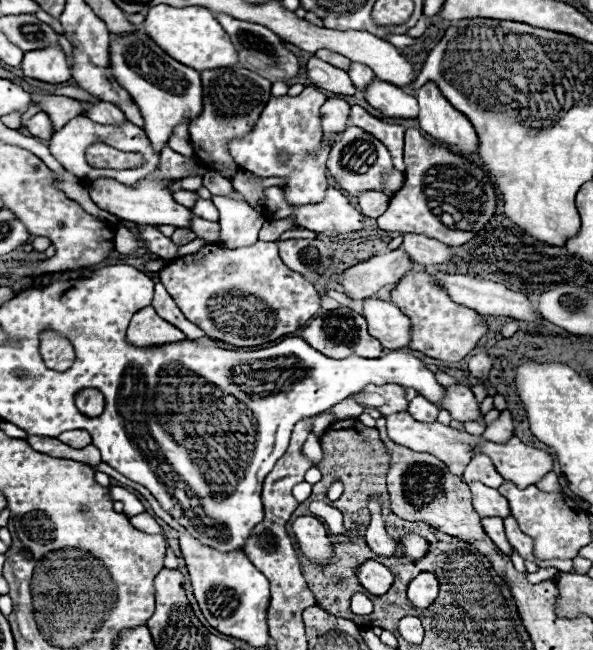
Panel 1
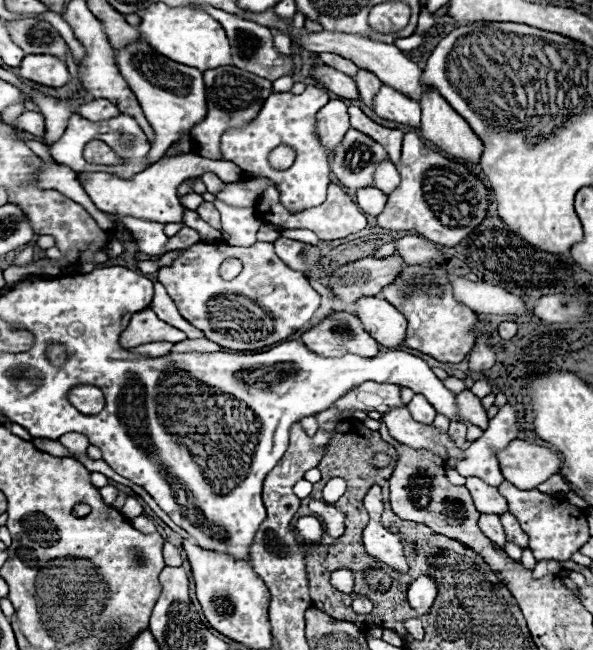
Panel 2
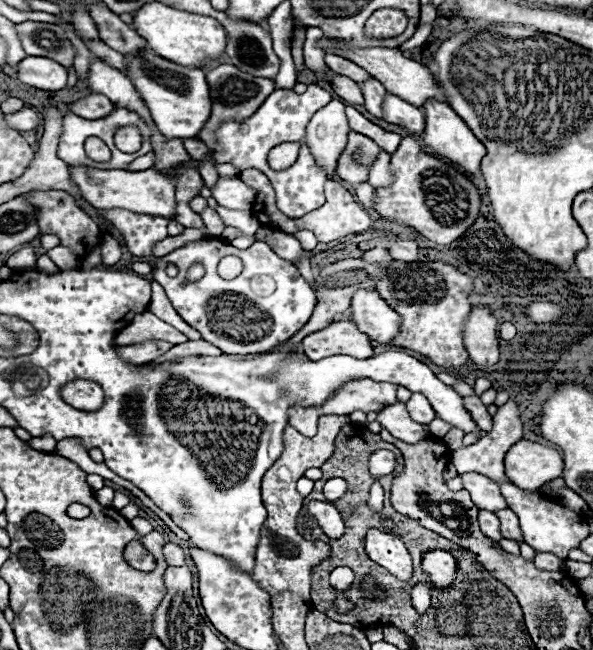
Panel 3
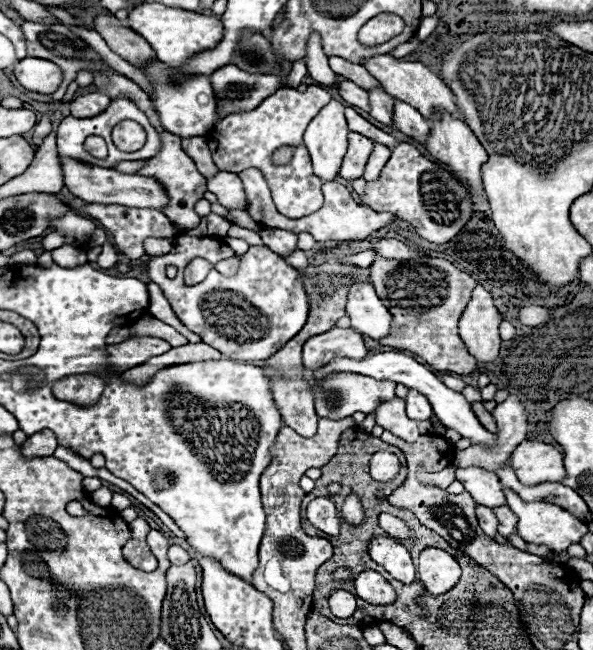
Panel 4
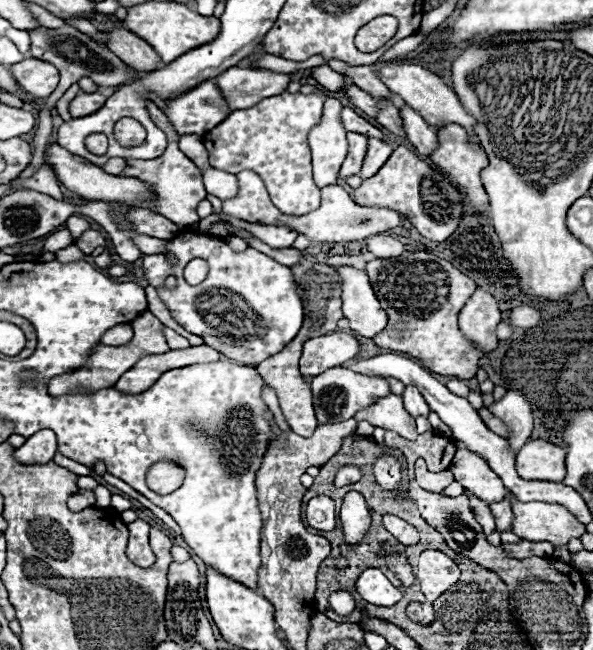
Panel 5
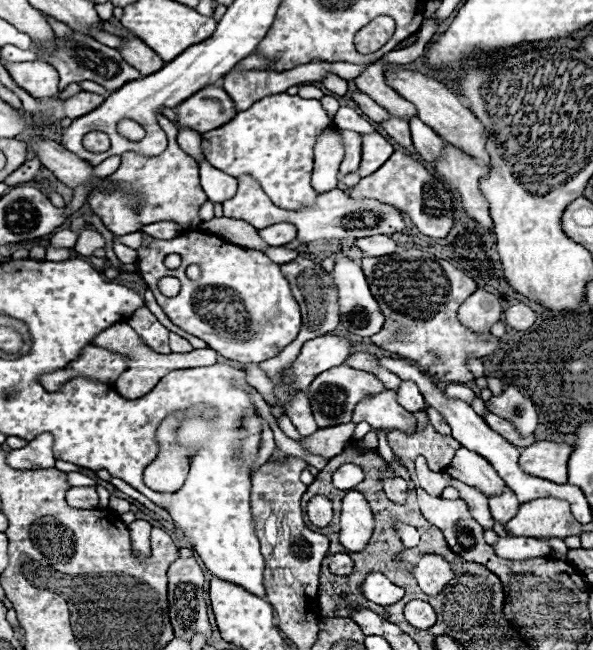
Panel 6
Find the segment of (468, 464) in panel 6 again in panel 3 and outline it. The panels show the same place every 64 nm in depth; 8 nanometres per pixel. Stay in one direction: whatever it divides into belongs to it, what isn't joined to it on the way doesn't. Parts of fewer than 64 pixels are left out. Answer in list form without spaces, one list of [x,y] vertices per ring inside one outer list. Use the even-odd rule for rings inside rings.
[[[476,472],[462,474],[462,480],[464,480],[464,488],[472,494],[474,504],[476,504],[480,510],[486,508],[488,512],[498,512],[498,510],[508,508],[508,506],[506,506],[506,500],[502,498],[502,494],[500,494],[500,490],[498,490],[498,484],[496,484],[496,482],[488,480],[486,476],[476,474]]]

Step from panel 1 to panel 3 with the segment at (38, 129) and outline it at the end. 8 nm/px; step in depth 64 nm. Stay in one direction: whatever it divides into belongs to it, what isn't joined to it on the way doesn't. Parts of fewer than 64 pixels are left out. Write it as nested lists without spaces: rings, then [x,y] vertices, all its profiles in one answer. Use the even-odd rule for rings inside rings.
[[[24,108],[24,110],[20,110],[20,112],[12,114],[12,116],[4,116],[4,118],[6,118],[8,126],[18,130],[18,132],[22,132],[22,130],[36,130],[42,124],[40,116],[34,110],[30,110],[30,108]]]

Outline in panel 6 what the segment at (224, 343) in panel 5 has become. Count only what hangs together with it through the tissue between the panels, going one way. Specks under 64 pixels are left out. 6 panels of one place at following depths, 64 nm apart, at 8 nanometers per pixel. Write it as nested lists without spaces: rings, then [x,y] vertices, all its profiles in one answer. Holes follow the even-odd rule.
[[[186,232],[184,236],[172,240],[156,240],[146,234],[144,238],[148,246],[138,248],[140,272],[148,288],[156,294],[158,304],[176,326],[202,338],[220,356],[236,362],[258,364],[278,356],[278,352],[282,352],[282,348],[286,348],[286,344],[298,336],[302,322],[298,302],[294,300],[280,266],[260,250],[234,246],[208,232]],[[172,252],[182,256],[182,264],[176,270],[164,266],[164,256]],[[190,264],[202,266],[202,278],[198,282],[190,282],[184,274],[186,266]],[[164,276],[174,276],[182,282],[178,296],[166,298],[158,290],[158,280]],[[198,292],[206,300],[198,300]]]

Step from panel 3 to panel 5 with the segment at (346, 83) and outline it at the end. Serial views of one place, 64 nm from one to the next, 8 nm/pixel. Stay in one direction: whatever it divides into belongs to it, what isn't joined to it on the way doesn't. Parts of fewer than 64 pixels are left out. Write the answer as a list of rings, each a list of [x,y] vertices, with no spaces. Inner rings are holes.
[[[348,86],[348,88],[344,88],[344,92],[346,92],[346,96],[348,96],[348,100],[356,106],[356,108],[360,108],[362,112],[366,112],[368,116],[372,116],[372,118],[376,118],[376,114],[378,114],[378,108],[376,108],[376,100],[370,96],[370,94],[366,94],[366,92],[362,92],[358,86]]]

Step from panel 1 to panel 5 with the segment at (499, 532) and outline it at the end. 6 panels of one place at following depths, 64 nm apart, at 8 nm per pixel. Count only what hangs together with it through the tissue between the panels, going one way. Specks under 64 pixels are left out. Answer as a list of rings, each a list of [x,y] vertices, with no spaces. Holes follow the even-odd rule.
[[[468,494],[468,498],[470,498],[472,510],[474,510],[474,516],[476,516],[478,524],[484,528],[484,532],[486,532],[486,534],[492,534],[492,532],[496,532],[494,516],[492,516],[492,512],[490,512],[488,504],[486,504],[486,502],[482,502],[482,500],[478,500],[478,498],[476,498],[476,496],[472,496],[472,494]]]

